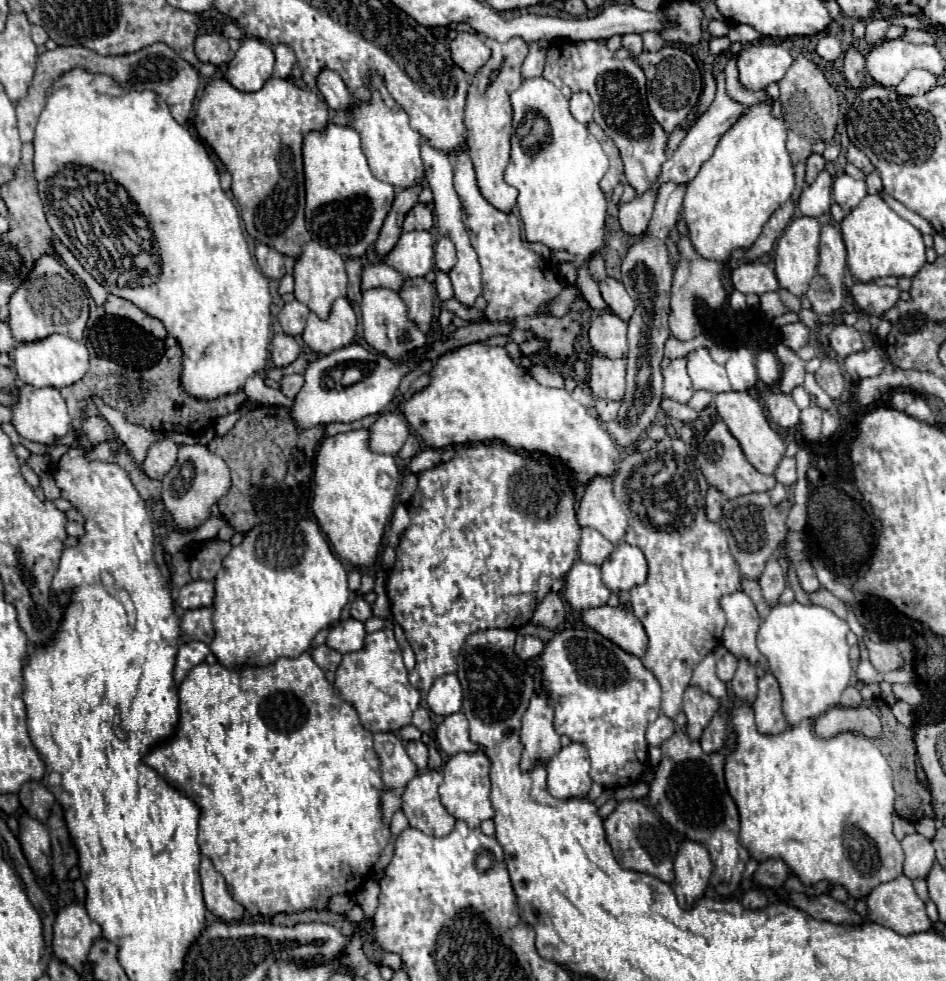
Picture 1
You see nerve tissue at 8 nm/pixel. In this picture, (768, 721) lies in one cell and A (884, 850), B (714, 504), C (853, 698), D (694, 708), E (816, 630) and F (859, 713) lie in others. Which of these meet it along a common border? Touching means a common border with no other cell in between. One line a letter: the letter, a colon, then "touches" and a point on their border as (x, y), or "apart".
A: touches (757, 728)
B: apart
C: apart
D: apart
E: touches (781, 697)
F: apart

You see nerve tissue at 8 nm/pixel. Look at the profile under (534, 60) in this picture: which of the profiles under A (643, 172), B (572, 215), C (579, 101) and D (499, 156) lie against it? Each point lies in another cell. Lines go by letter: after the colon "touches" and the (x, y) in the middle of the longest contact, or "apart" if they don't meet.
A: touches (544, 61)
B: touches (532, 77)
C: apart
D: touches (523, 62)

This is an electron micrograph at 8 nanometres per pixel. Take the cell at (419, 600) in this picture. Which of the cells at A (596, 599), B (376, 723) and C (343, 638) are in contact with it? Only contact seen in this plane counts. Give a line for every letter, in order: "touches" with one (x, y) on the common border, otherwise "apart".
A: touches (569, 568)
B: touches (413, 685)
C: apart

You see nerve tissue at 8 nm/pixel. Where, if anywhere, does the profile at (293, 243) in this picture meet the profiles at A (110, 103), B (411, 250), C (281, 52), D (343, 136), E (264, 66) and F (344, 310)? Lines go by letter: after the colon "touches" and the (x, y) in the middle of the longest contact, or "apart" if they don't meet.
A: touches (238, 214)
B: apart
C: touches (280, 77)
D: touches (304, 177)
E: touches (245, 91)
F: apart

